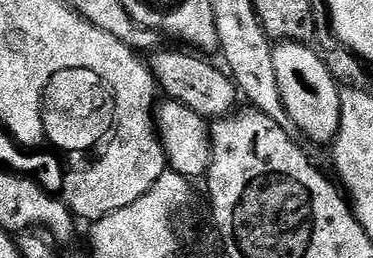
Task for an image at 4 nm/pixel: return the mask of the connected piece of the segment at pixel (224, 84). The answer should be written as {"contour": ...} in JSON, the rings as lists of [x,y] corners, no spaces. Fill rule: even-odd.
{"contour":[[[162,48],[150,57],[153,59],[148,59],[147,65],[152,70],[153,77],[157,79],[160,93],[166,99],[187,104],[191,112],[199,112],[199,116],[206,120],[226,118],[228,114],[234,113],[239,106],[239,91],[232,77],[220,65],[212,66],[205,59],[208,57],[197,52],[181,50]]]}

